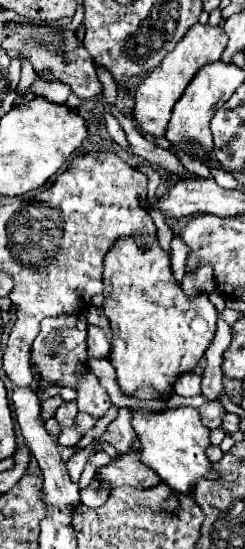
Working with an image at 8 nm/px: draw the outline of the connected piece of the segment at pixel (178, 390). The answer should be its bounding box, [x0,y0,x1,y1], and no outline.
[174,371,202,397]

